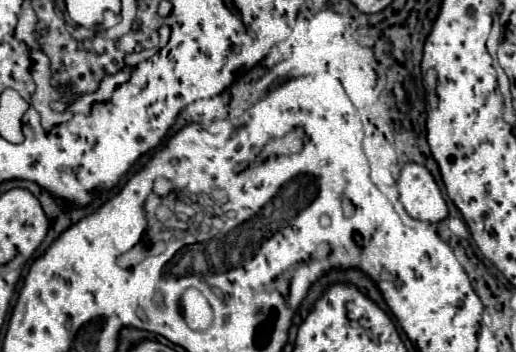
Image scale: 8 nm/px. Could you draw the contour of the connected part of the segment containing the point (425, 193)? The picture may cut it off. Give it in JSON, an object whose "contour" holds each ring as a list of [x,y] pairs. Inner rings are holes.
{"contour":[[[410,162],[398,178],[398,192],[406,212],[412,218],[442,222],[448,218],[448,206],[432,172],[424,164]]]}

